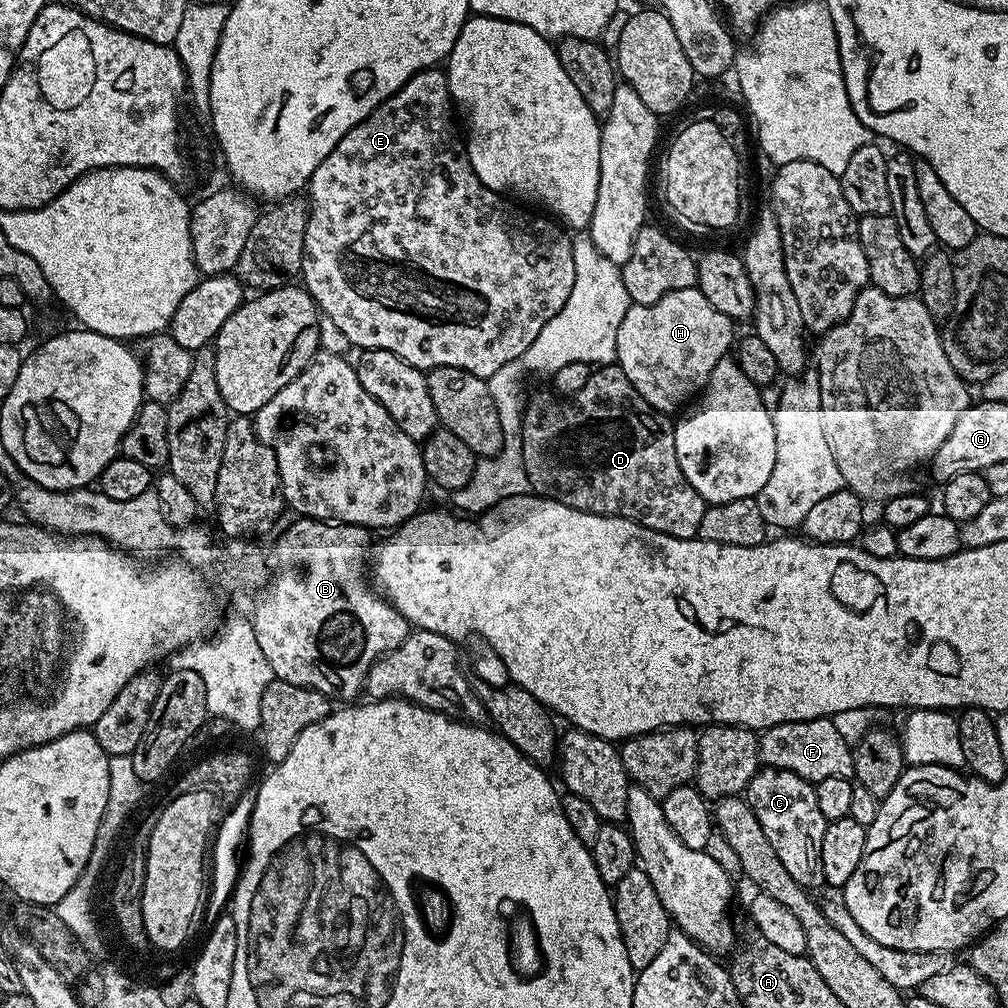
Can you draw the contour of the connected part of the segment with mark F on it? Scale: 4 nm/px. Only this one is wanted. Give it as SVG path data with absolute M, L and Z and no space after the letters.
M831 717L779 723L765 729L759 737L760 761L765 767L790 770L813 784L832 776L853 777L851 745L835 729Z

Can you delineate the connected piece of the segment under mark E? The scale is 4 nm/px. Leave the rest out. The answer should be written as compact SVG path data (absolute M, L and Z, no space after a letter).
M439 67L427 68L414 74L414 78L406 82L406 86L386 98L361 124L354 126L341 138L338 146L334 146L334 150L326 154L318 170L314 170L312 179L306 185L309 205L308 225L304 235L303 287L308 289L312 301L321 313L346 334L352 346L372 348L360 357L355 357L354 367L358 382L362 382L366 394L370 394L370 398L374 398L386 410L386 414L394 418L398 430L417 442L427 440L428 435L436 431L438 421L434 402L430 402L427 375L416 368L427 370L438 366L454 366L475 376L493 376L495 372L502 370L502 366L506 366L506 362L514 362L531 346L534 338L538 338L542 326L546 326L546 322L550 322L550 318L554 318L554 314L558 314L558 310L566 306L566 298L570 298L570 290L574 290L573 237L555 219L547 215L531 216L526 209L519 208L524 206L490 190L480 181L478 174L474 174L470 166L466 144L462 139L461 129L460 132L456 129L452 111L454 112L454 105L448 89L448 78Z

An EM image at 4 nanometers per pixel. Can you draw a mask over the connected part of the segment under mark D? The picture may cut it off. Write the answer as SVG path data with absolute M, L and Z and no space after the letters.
M618 366L597 367L586 386L571 398L548 396L529 399L522 422L522 467L535 495L557 500L574 510L621 516L674 538L690 540L696 536L706 501L686 482L682 466L678 466L673 421L640 397L623 370Z

